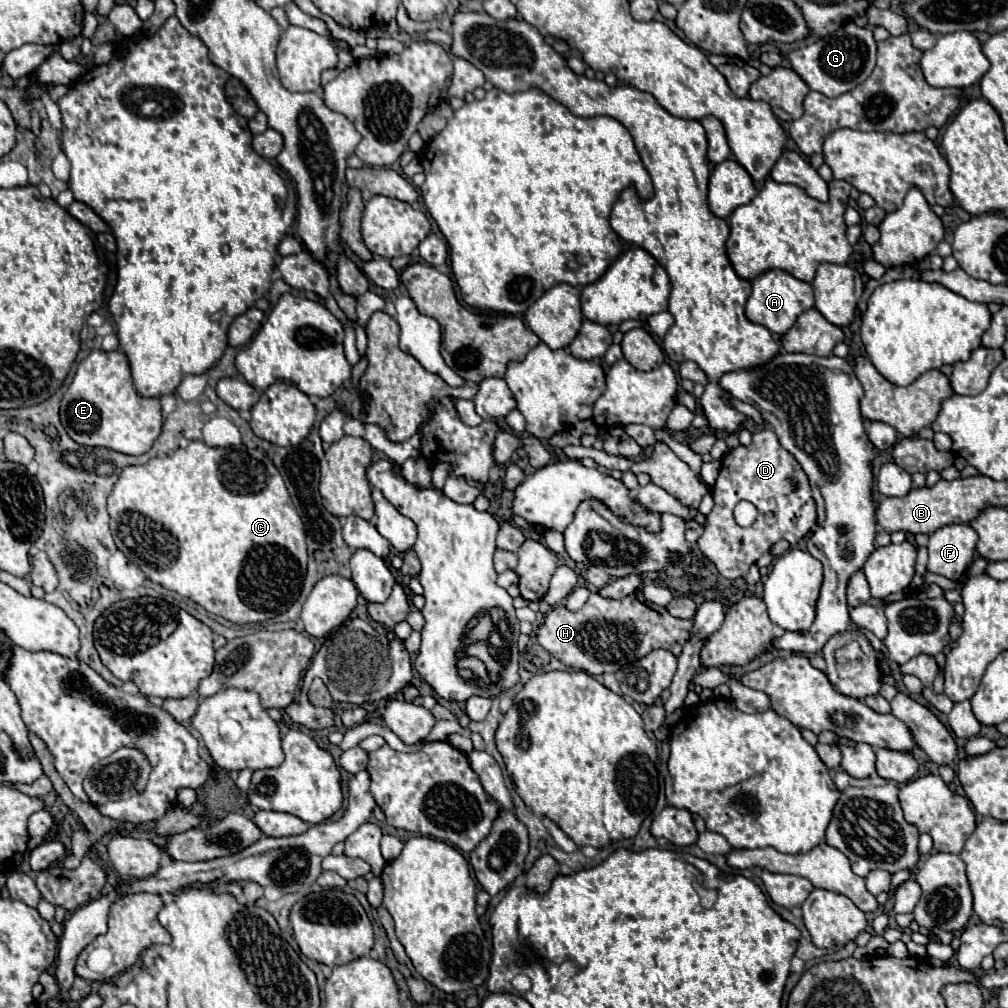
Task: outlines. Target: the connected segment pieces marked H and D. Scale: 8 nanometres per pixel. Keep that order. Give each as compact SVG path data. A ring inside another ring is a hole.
M641 590L621 600L593 592L585 606L577 612L571 612L561 604L553 606L545 616L545 622L539 626L537 642L567 668L599 676L607 672L617 672L625 664L641 660L643 656L659 648L669 650L675 658L679 658L683 646L691 638L691 628L691 618L681 620L671 616L663 608L649 602Z
M759 428L749 448L739 446L723 456L721 472L711 494L715 506L707 516L705 532L697 540L697 546L701 554L717 566L719 574L729 580L745 576L749 566L769 552L775 542L787 540L795 546L817 522L809 480L797 460L781 448L771 428ZM741 500L749 500L759 510L757 520L749 528L741 528L733 520L733 508Z

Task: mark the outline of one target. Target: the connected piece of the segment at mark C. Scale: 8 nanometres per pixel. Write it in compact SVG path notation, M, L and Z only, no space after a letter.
M197 440L197 442L189 442L185 448L177 448L169 456L151 458L147 464L141 464L141 466L127 466L121 472L113 492L107 498L107 510L111 516L111 532L113 532L117 548L133 564L137 564L147 578L155 584L161 584L167 590L173 590L185 598L191 598L193 602L197 602L211 614L223 616L225 620L231 620L235 624L263 622L263 620L275 618L277 614L289 610L291 604L299 598L309 556L305 528L301 524L301 518L297 516L297 510L293 508L293 502L289 500L289 492L287 492L285 482L283 482L281 474L277 472L277 468L271 462L265 464L261 460L251 458L243 446L241 448L211 448L205 442Z

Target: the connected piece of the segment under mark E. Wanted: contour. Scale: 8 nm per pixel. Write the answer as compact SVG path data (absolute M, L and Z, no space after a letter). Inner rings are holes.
M91 350L85 360L79 362L75 378L61 400L61 424L65 426L67 434L83 444L83 446L105 446L123 454L145 454L161 434L163 426L163 412L159 398L143 398L137 394L131 382L131 370L127 356L121 350L105 352L105 350Z

